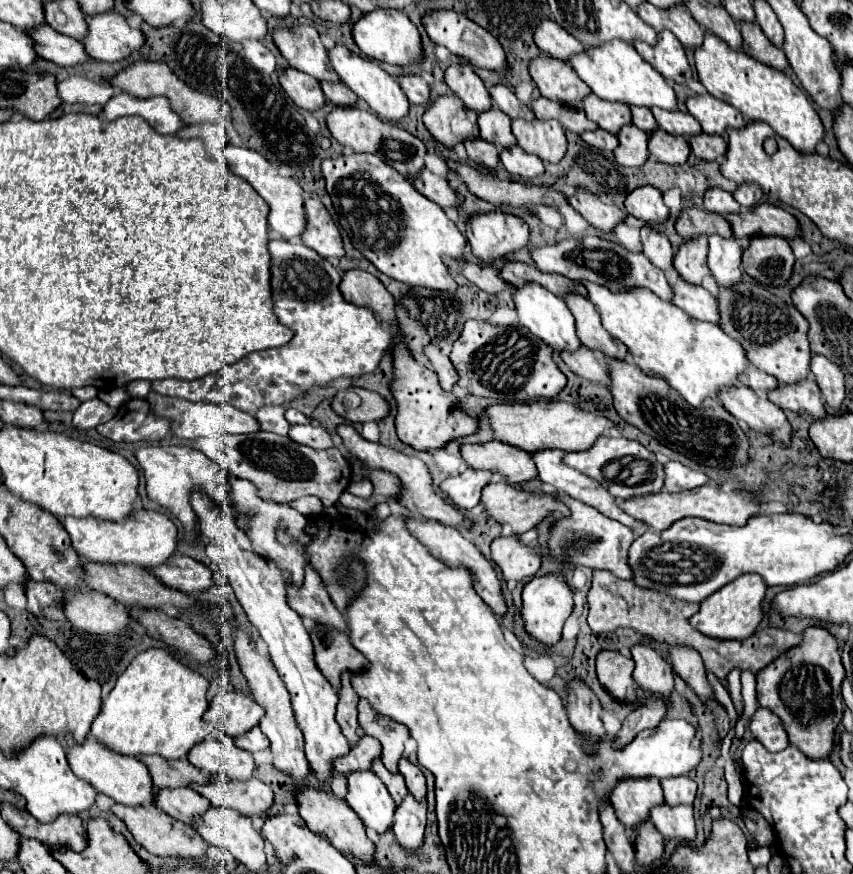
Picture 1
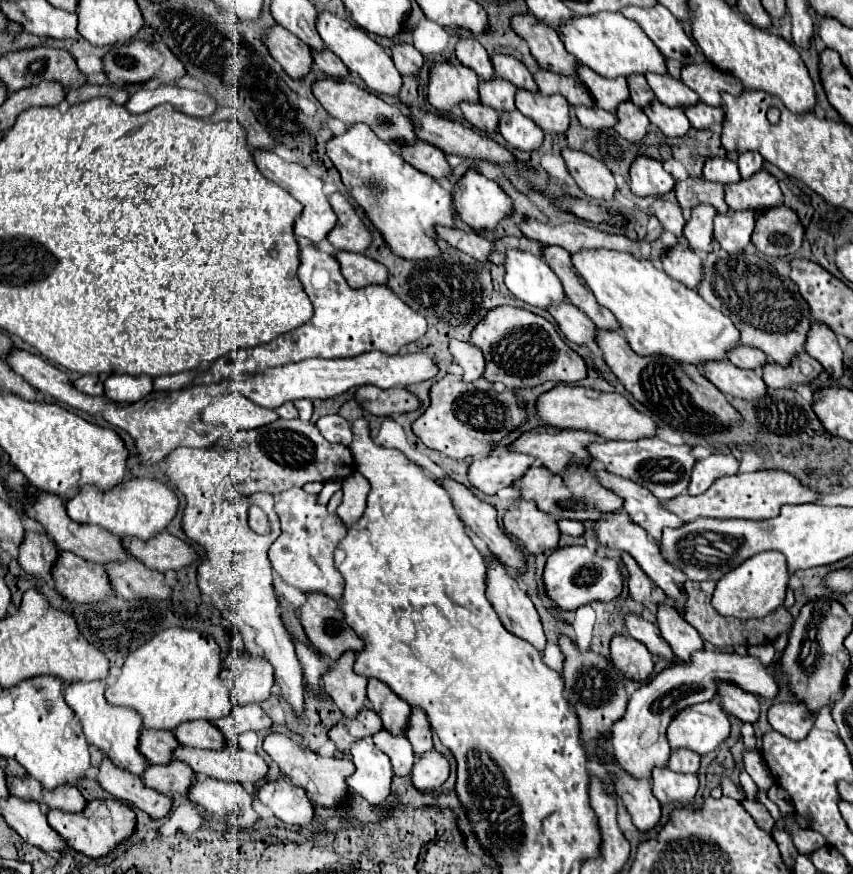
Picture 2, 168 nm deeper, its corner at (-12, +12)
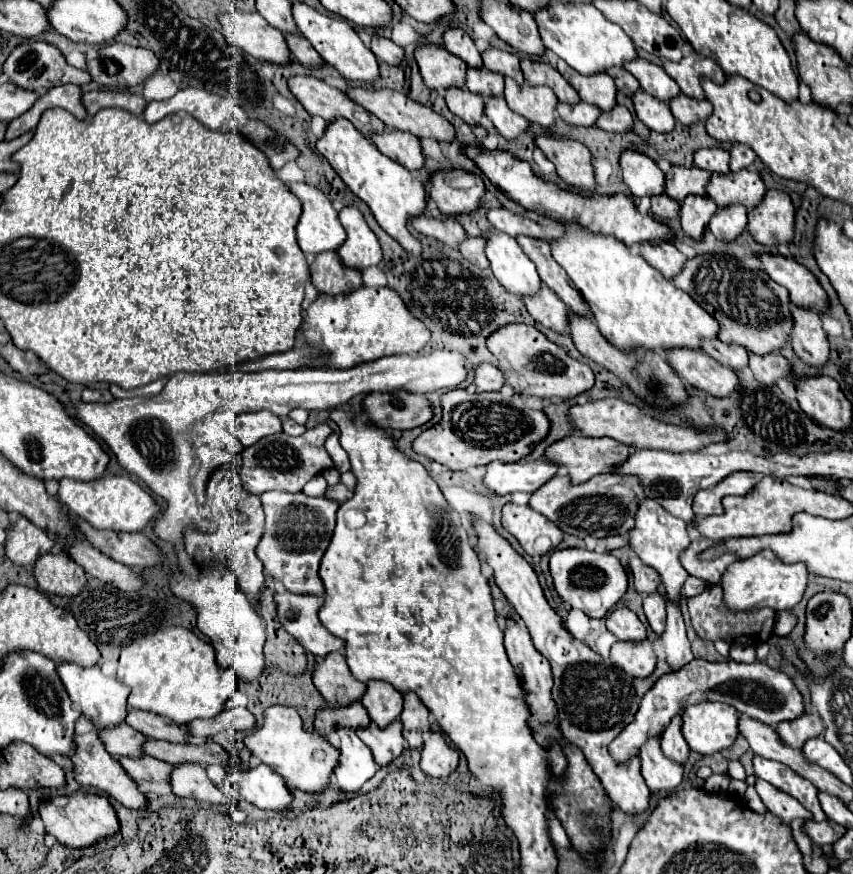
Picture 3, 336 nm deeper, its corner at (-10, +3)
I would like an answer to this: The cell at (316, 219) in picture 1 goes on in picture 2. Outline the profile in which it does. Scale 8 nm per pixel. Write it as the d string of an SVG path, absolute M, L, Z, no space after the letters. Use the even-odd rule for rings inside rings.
M334 192L328 198L332 210L338 216L336 226L328 232L328 242L336 248L336 250L348 250L348 252L364 252L370 246L370 232L366 230L366 226L362 224L362 220L358 218L358 214L354 212L354 208L348 204L348 200Z

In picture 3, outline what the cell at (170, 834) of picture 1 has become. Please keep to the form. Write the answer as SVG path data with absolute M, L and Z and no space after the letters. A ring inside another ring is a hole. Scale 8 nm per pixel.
M84 733L84 735L74 735L74 753L70 755L70 761L74 763L74 779L78 781L78 785L82 787L96 787L102 793L112 795L116 801L120 801L124 807L128 809L142 809L146 803L146 797L138 791L136 783L126 775L126 771L122 769L122 765L118 765L118 761L106 753L102 741L98 741L98 735L92 733Z

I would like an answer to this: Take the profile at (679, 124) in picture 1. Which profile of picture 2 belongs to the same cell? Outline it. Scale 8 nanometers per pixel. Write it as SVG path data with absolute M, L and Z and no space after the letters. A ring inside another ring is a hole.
M652 74L652 76L646 76L646 80L648 80L650 88L654 90L656 98L670 108L686 110L700 102L696 92L692 92L686 84L682 84L680 80L672 78L672 76L654 76Z

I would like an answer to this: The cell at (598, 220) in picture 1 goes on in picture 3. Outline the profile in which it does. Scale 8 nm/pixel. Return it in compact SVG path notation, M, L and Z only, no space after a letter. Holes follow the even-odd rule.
M538 135L534 143L556 165L556 171L562 181L566 181L568 185L582 187L586 191L592 191L596 187L594 167L590 163L592 155L586 145L582 145L580 141L552 139L546 135Z

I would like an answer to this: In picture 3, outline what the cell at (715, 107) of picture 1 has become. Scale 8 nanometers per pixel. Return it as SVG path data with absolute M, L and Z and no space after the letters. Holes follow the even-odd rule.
M696 51L682 57L682 61L678 61L678 63L664 61L662 67L678 83L678 87L684 95L690 95L696 99L704 99L704 91L702 91L704 77L718 83L718 85L724 83L724 79L726 79L724 71L720 69L720 65L714 59L704 57Z

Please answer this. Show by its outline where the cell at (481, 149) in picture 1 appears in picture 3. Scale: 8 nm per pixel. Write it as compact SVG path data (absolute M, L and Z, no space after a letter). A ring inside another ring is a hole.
M450 87L446 89L446 105L448 109L462 117L470 125L478 125L480 117L484 115L484 99L478 97L478 93L472 93L466 87Z

